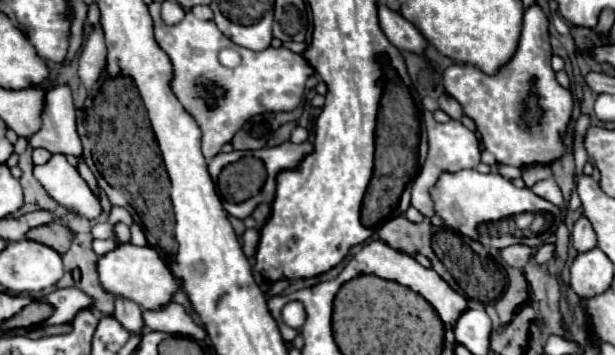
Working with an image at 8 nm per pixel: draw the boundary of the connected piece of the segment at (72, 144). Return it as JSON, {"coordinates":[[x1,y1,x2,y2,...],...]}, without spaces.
{"coordinates":[[58,84,46,92,40,118,40,130,28,138,32,148,46,148,52,154,82,154,82,142,76,132,74,98,68,84]]}

